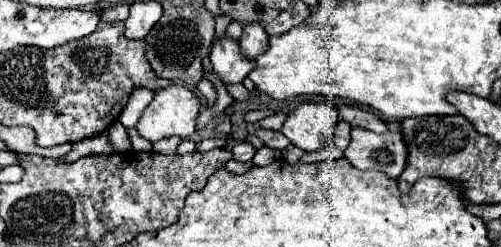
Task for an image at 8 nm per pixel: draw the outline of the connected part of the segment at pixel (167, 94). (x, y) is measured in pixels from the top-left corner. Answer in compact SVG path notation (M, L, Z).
M173 84L173 86L161 88L161 90L155 92L153 102L145 108L145 112L141 114L141 118L137 122L137 130L149 142L155 142L155 140L161 140L161 138L169 138L169 136L189 138L197 130L199 112L201 112L201 98L193 90L189 90L187 86Z

